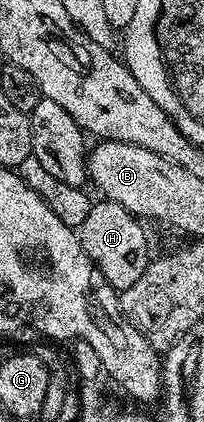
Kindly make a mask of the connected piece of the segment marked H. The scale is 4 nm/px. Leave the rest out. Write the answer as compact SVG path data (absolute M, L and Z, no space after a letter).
M105 198L98 200L91 205L86 220L78 229L80 245L105 282L121 294L134 285L142 274L146 274L150 263L148 236L144 233L145 225L130 210L116 201Z

